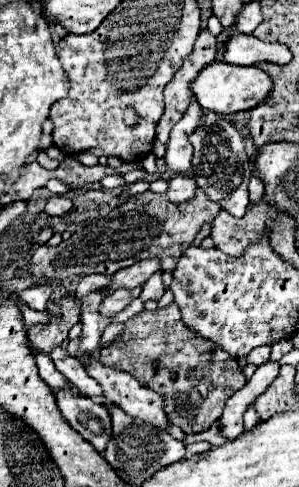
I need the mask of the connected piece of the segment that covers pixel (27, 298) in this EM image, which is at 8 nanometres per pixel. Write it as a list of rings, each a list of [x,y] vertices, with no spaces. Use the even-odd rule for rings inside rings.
[[[39,282],[39,284],[33,284],[31,288],[23,290],[17,300],[21,300],[23,304],[27,304],[31,310],[47,310],[47,302],[49,302],[49,296],[51,296],[51,288],[47,282]]]

